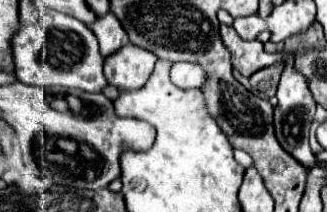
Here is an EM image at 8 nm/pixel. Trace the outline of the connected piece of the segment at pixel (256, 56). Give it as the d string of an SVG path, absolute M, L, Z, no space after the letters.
M221 25L221 37L223 37L223 43L227 45L227 49L231 51L233 67L245 77L251 77L255 71L259 71L263 67L269 67L269 65L275 65L275 63L281 63L285 59L283 51L267 53L263 49L263 43L257 41L257 39L243 41L235 33L233 27Z

